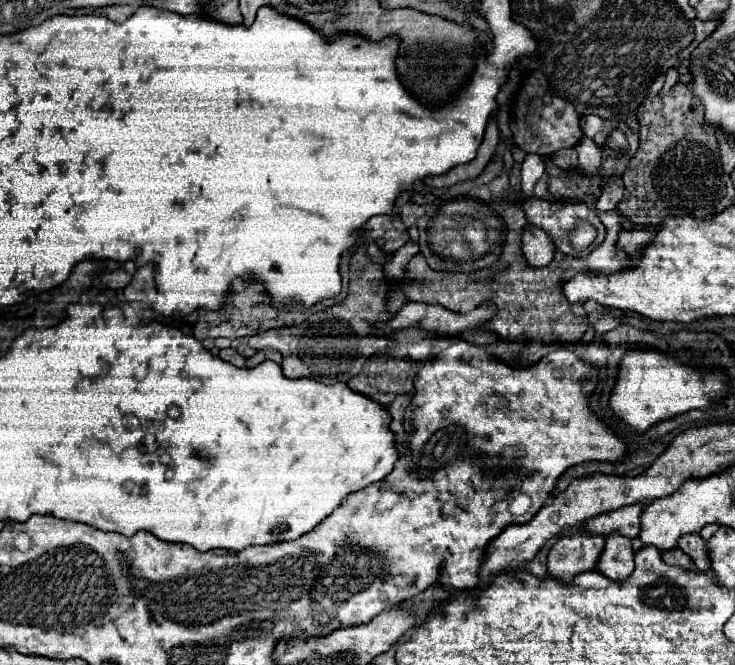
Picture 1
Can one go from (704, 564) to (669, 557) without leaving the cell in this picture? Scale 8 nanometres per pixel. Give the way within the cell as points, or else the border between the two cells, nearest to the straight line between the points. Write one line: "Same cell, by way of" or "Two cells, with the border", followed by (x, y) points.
Two cells, with the border (678, 547), (681, 548), (684, 552), (686, 552), (688, 556), (690, 556), (690, 558), (693, 560), (694, 568)

